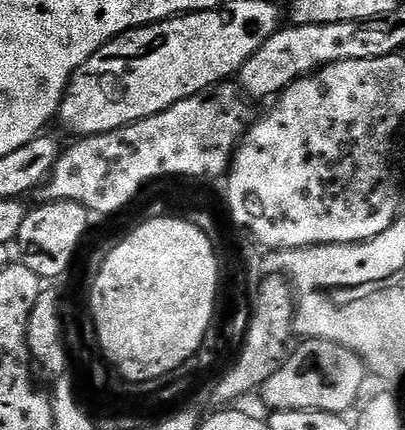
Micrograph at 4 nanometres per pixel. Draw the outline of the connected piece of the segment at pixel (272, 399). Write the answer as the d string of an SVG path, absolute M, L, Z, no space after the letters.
M307 340L298 348L299 345L263 383L261 395L268 409L348 413L367 376L363 360L348 348L327 340Z

